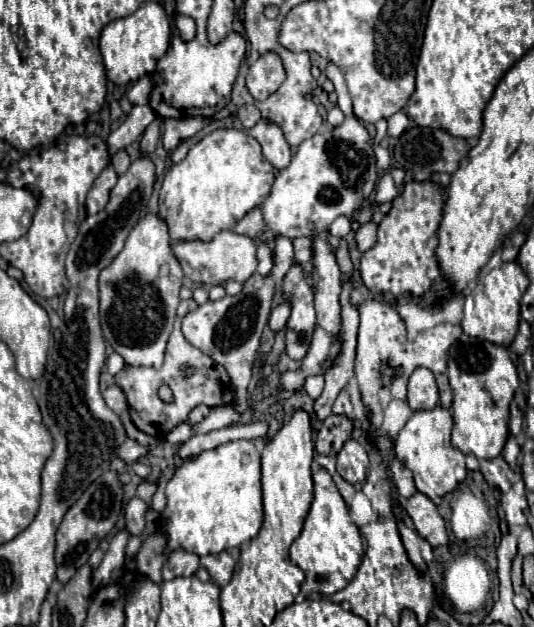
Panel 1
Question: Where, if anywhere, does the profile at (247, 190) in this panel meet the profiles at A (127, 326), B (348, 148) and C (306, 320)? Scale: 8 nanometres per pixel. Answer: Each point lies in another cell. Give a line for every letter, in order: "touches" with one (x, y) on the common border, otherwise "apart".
A: touches (167, 226)
B: touches (270, 190)
C: apart

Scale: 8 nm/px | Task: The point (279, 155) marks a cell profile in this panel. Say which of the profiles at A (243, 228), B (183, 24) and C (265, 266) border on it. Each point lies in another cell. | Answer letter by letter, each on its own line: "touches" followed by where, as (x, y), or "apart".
A: apart
B: apart
C: apart

